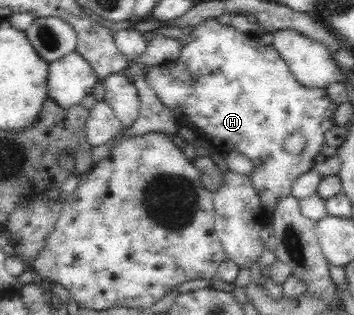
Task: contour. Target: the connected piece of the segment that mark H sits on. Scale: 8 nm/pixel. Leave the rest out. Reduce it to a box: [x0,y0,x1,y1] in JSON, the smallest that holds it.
[143,18,338,215]

